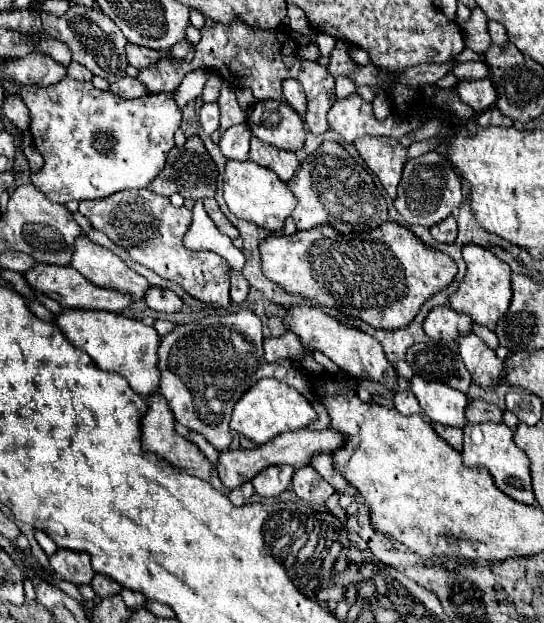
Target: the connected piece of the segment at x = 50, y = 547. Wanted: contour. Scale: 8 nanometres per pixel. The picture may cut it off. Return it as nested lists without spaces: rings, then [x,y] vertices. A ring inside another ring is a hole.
[[[36,529],[36,531],[34,531],[34,537],[36,537],[38,545],[40,545],[40,547],[46,551],[46,555],[56,553],[56,549],[58,549],[58,547],[56,547],[56,543],[54,543],[54,541],[52,541],[52,539],[50,539],[50,537],[44,533],[44,531],[38,531],[38,529]]]

